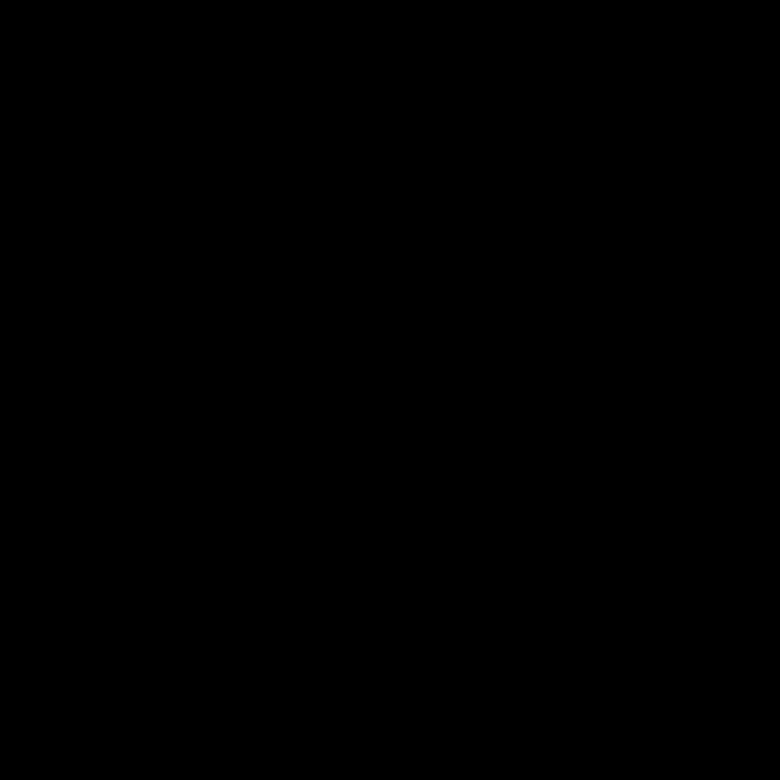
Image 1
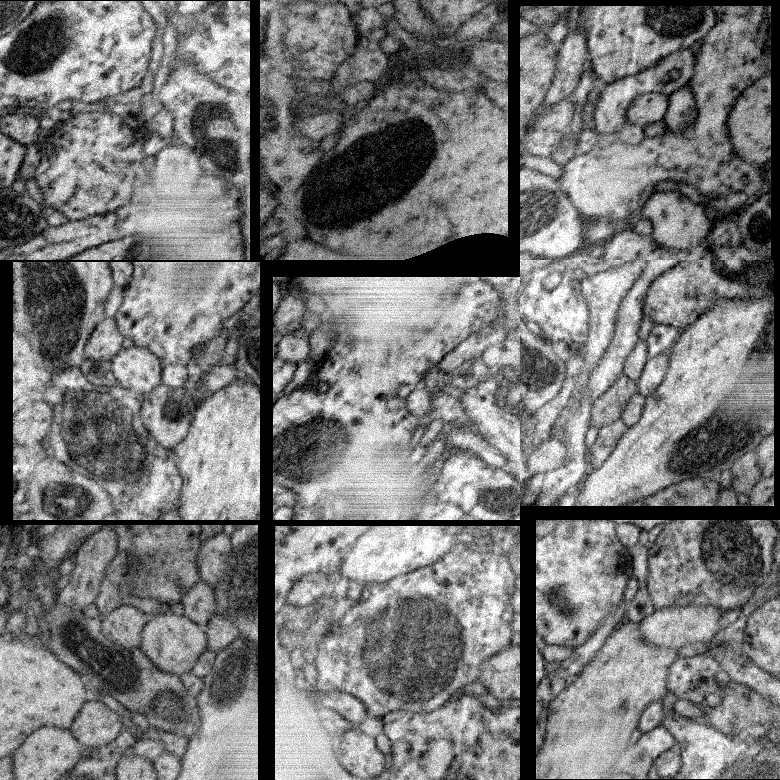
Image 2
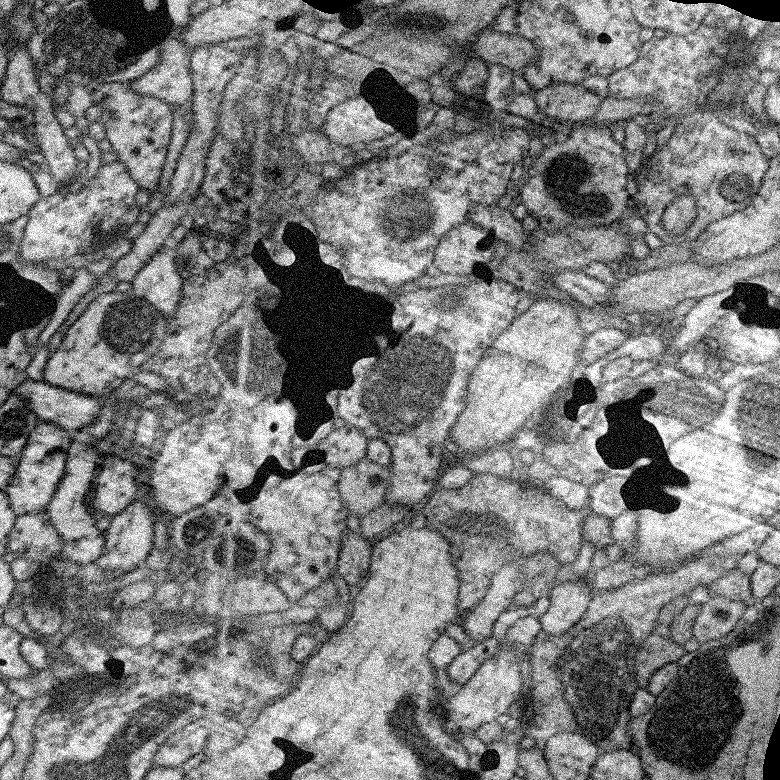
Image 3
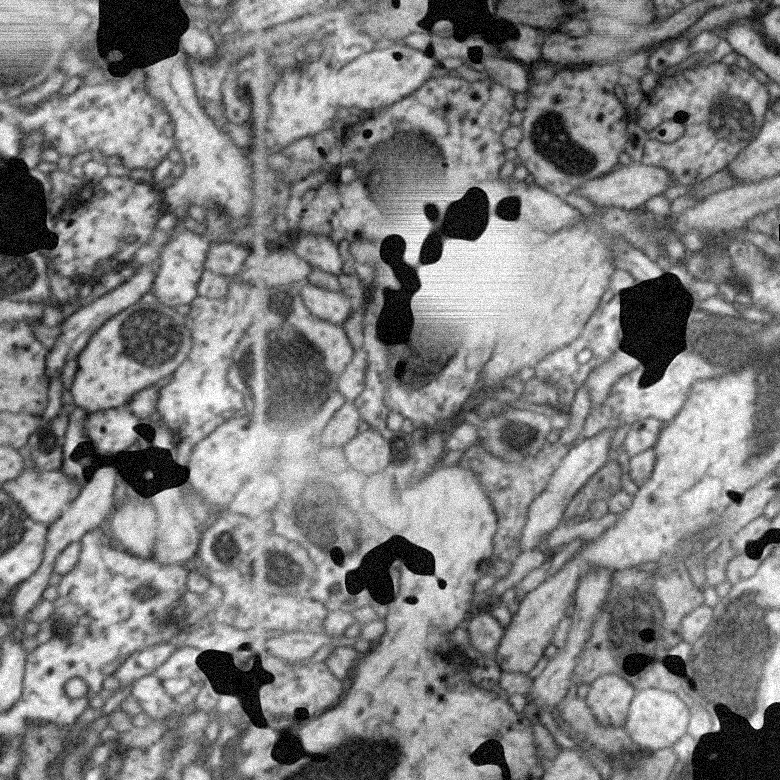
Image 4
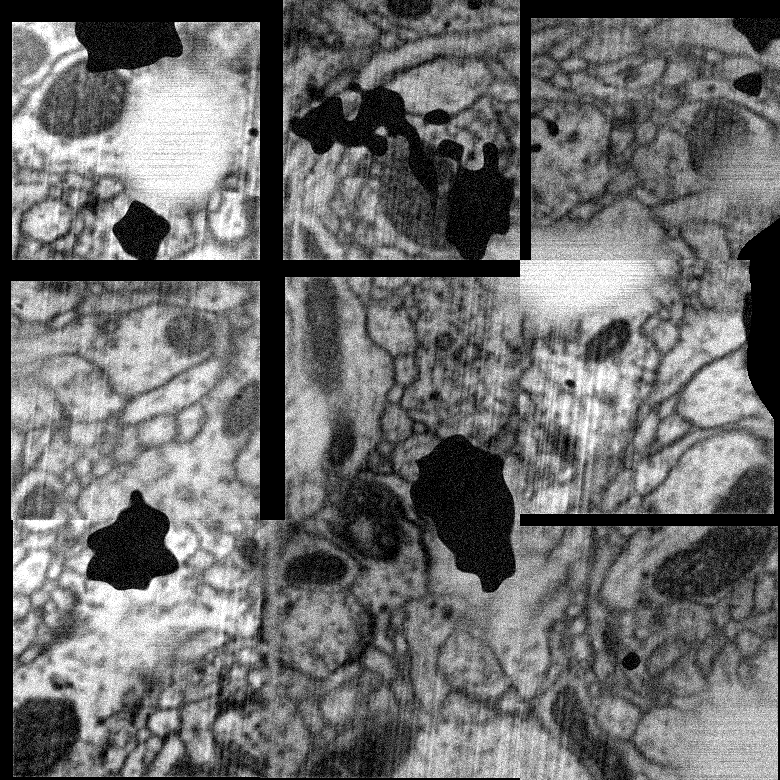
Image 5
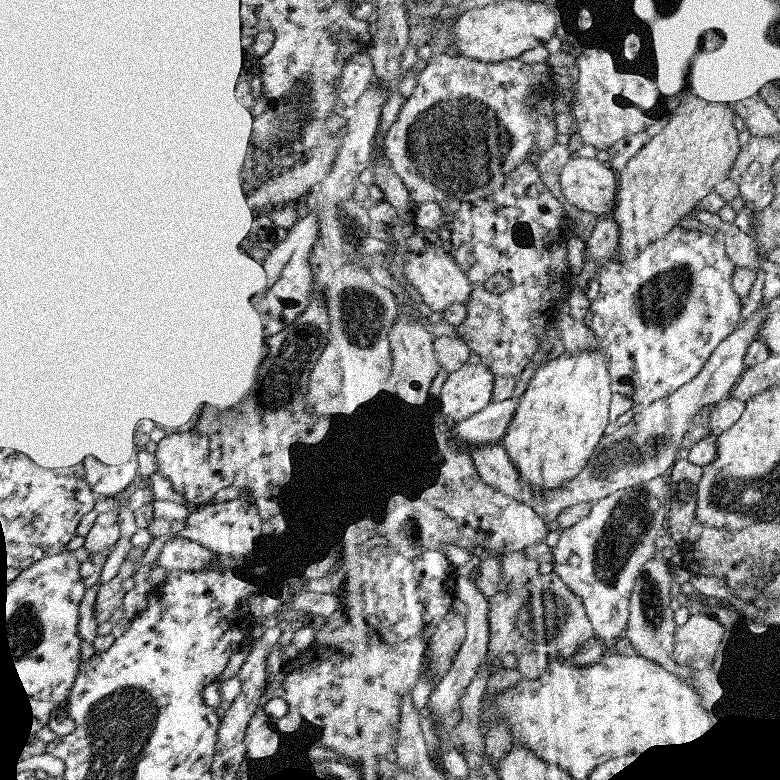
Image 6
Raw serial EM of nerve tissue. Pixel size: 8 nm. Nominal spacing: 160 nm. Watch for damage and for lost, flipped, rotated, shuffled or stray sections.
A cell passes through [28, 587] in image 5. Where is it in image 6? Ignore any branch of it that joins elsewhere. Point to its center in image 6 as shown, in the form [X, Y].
[104, 535]

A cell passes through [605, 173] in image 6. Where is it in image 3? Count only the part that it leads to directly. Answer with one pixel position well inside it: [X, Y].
[468, 249]

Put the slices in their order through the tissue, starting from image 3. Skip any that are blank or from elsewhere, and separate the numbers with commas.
3, 4, 2, 5, 6

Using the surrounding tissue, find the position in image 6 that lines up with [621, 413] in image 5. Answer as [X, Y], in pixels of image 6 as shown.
[693, 350]

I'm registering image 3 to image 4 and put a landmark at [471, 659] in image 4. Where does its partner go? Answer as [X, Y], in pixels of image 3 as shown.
[433, 703]

